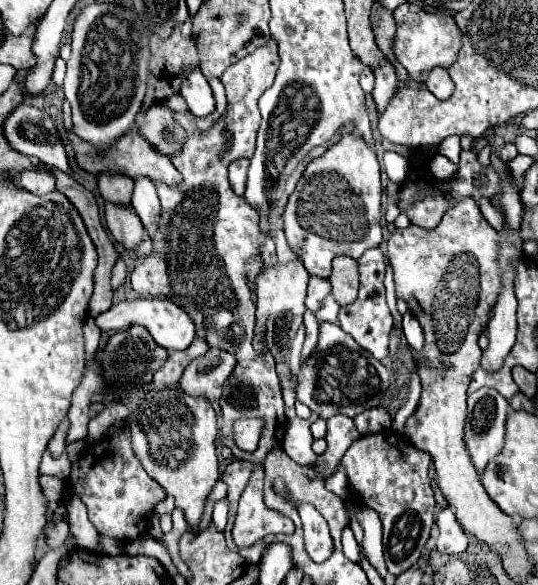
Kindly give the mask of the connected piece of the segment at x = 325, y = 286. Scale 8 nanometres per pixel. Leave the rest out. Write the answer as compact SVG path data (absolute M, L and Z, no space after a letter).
M311 275L309 277L309 287L307 287L307 301L305 301L307 309L317 311L321 307L321 303L323 303L323 297L329 295L329 291L331 291L331 285L329 285L327 279Z

